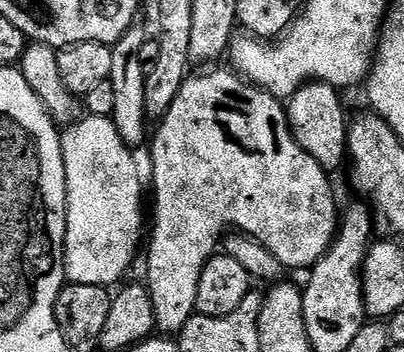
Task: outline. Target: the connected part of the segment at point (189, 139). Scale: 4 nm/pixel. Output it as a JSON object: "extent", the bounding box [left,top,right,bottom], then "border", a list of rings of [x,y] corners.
{"extent":[147,67,339,335],"border":[[[226,67],[226,69],[217,69],[214,73],[205,73],[209,71],[201,71],[198,77],[193,75],[186,76],[185,82],[181,85],[179,95],[175,95],[175,99],[171,103],[171,107],[165,112],[165,116],[160,118],[159,124],[161,125],[157,129],[157,134],[152,134],[151,145],[153,141],[153,234],[148,234],[147,245],[149,241],[149,281],[147,280],[147,288],[151,295],[151,303],[155,307],[155,319],[157,320],[157,329],[165,335],[177,335],[183,326],[189,322],[189,318],[194,316],[197,304],[195,303],[195,295],[197,294],[197,284],[199,283],[199,275],[203,271],[203,267],[209,262],[212,257],[218,252],[219,246],[222,244],[223,238],[226,236],[227,230],[225,225],[230,225],[230,230],[236,231],[238,234],[246,237],[254,237],[259,243],[263,243],[263,247],[267,247],[267,251],[271,251],[271,255],[275,255],[275,259],[279,259],[287,266],[290,270],[301,269],[304,270],[306,267],[312,267],[324,253],[329,250],[330,245],[333,244],[333,238],[337,236],[337,226],[339,224],[339,204],[333,198],[333,189],[329,186],[331,181],[330,174],[325,172],[323,167],[319,167],[319,163],[315,163],[315,159],[311,159],[311,155],[307,155],[307,151],[303,151],[303,147],[299,147],[299,143],[295,143],[293,133],[289,129],[289,114],[286,106],[282,104],[278,98],[272,97],[267,90],[261,88],[260,85],[253,84],[252,81],[246,81],[240,73],[234,71],[232,68]]]}

